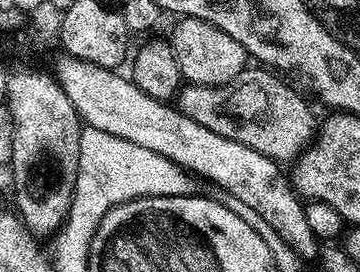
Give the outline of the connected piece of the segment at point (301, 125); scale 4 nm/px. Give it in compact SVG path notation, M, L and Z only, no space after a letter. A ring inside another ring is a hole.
M247 68L223 86L183 85L178 102L182 113L204 124L216 136L228 136L248 148L256 148L273 162L290 164L310 149L320 130L314 110L289 86L285 77L270 68Z

